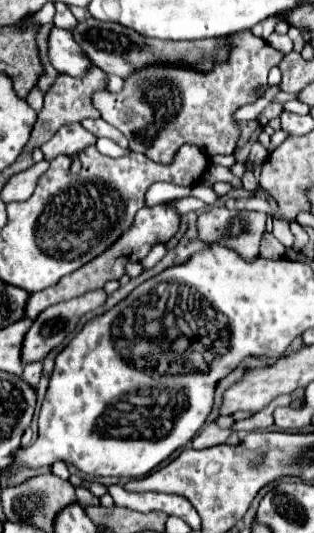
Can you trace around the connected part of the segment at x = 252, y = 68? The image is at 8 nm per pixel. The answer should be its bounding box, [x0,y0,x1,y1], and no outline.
[93,30,283,162]

